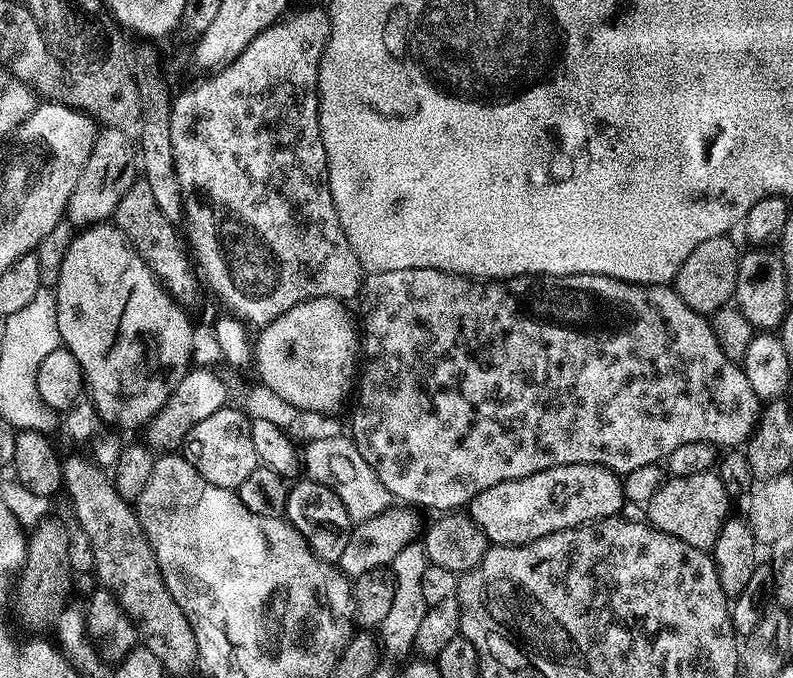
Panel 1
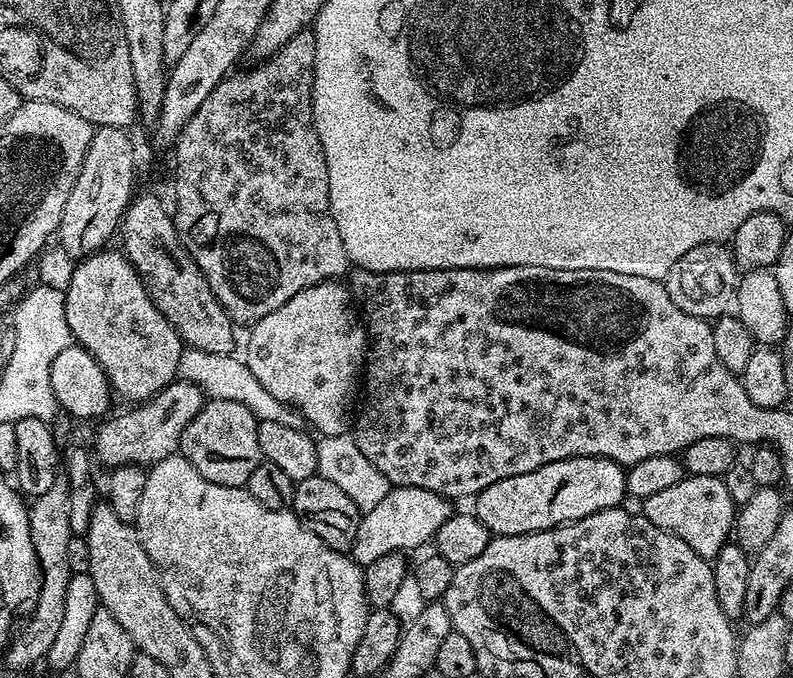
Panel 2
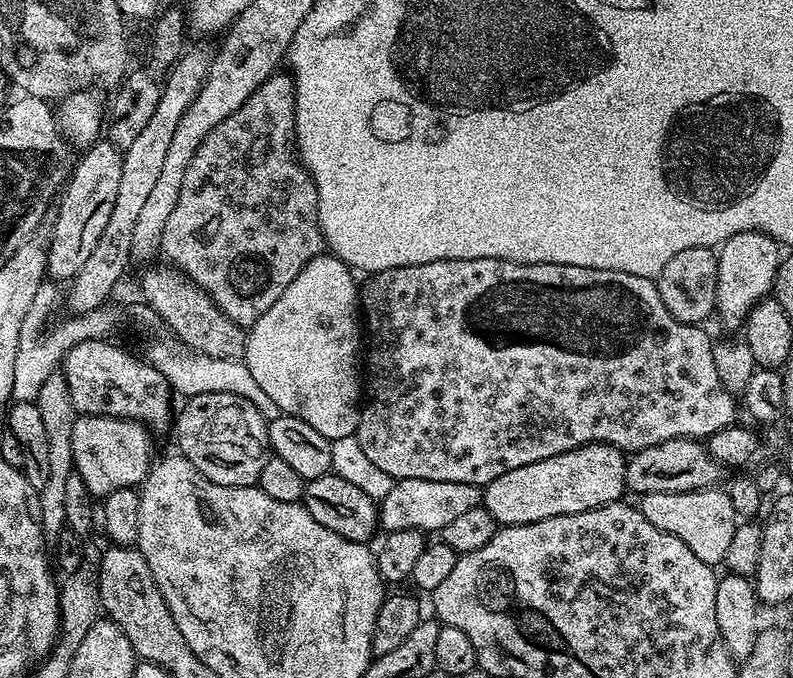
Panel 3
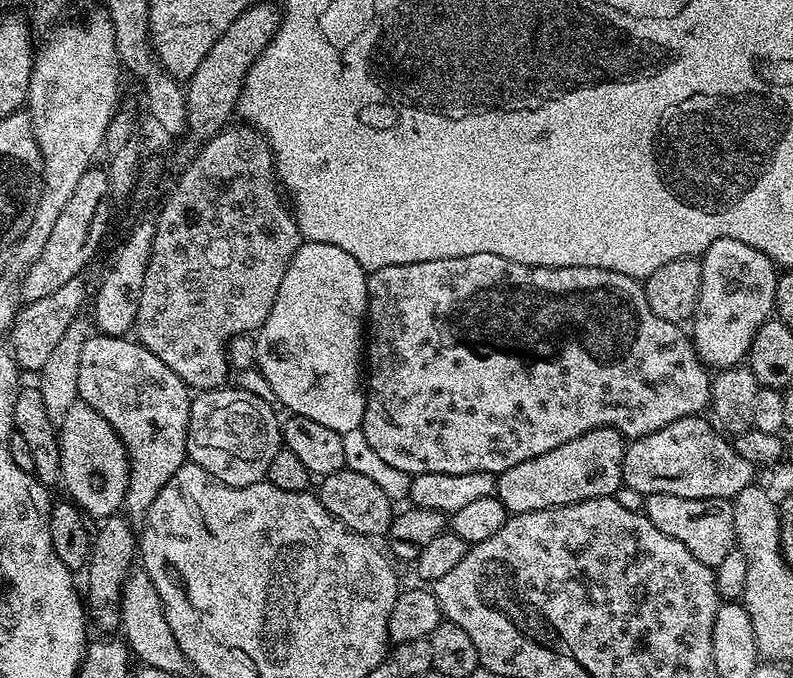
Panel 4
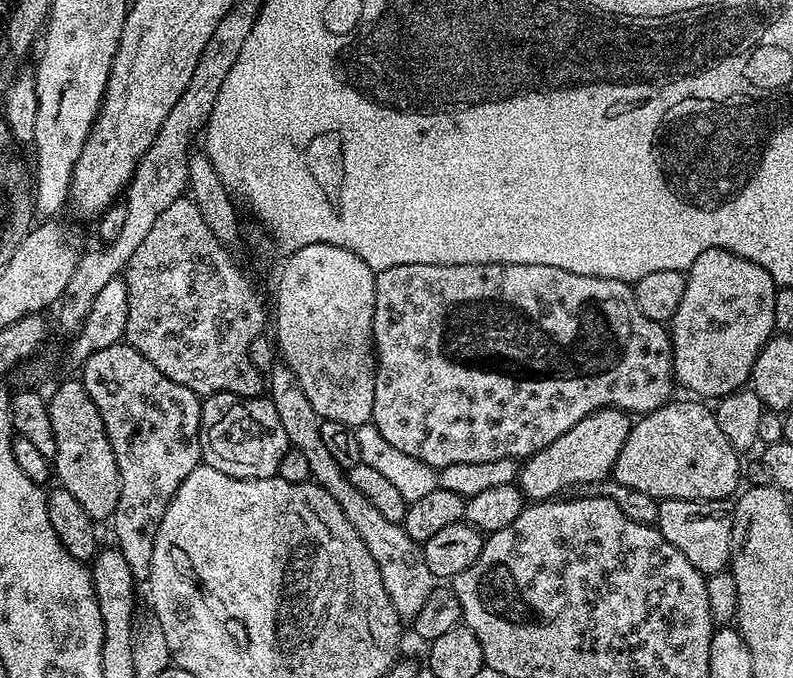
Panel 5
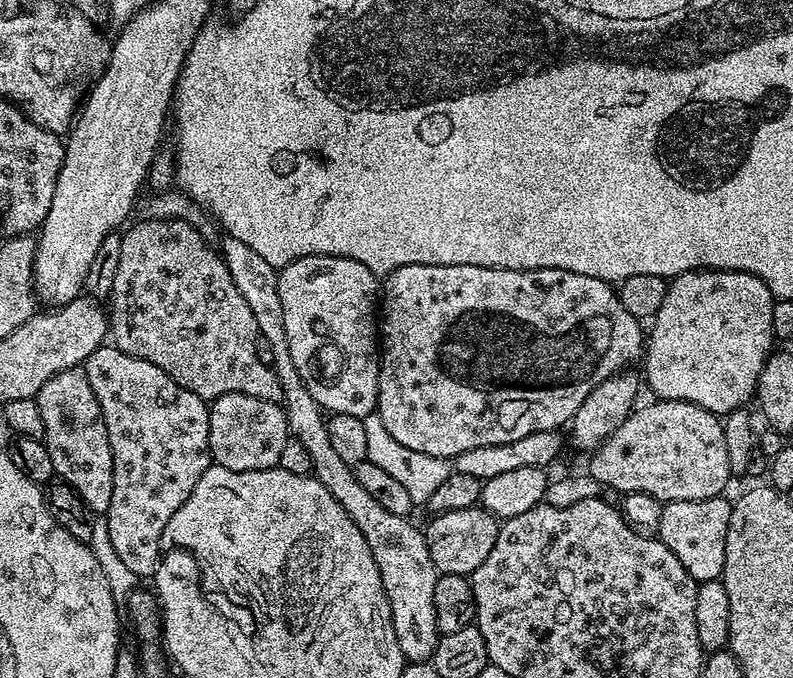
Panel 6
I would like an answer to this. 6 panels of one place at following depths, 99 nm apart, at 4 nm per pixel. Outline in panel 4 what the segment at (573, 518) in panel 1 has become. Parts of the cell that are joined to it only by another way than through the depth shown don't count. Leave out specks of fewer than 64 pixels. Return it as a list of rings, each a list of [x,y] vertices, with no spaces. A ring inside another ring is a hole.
[[[595,428],[586,434],[578,434],[578,438],[570,438],[570,442],[562,442],[562,446],[558,446],[538,458],[518,462],[518,466],[510,466],[510,470],[499,473],[496,476],[495,495],[512,514],[577,504],[578,502],[586,502],[590,498],[616,496],[621,491],[624,482],[625,447],[626,437],[617,428]]]

